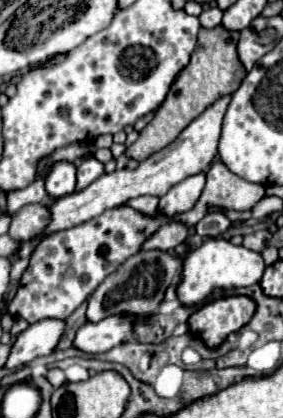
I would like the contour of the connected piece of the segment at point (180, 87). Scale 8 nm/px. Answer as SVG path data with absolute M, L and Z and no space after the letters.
M223 26L199 30L199 40L197 40L195 52L191 54L191 62L183 68L181 76L173 84L171 92L167 94L165 102L157 110L155 118L143 128L137 142L133 142L127 148L125 154L129 158L135 158L141 162L149 158L151 154L155 154L157 150L169 146L181 134L181 130L185 130L189 122L195 120L205 108L209 108L221 96L233 94L239 88L247 72L243 72L243 64L237 58L237 40L239 40L239 32L229 32Z

